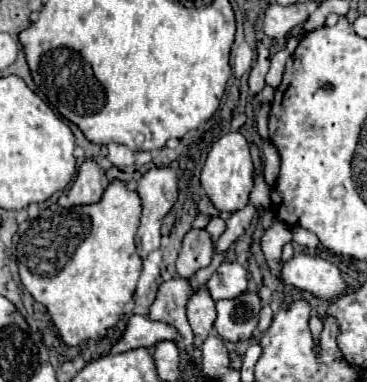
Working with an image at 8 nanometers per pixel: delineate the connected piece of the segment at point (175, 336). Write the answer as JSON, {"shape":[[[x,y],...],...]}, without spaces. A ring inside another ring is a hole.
{"shape":[[[131,316],[127,322],[127,330],[123,332],[121,340],[111,348],[111,352],[117,354],[135,348],[153,348],[163,340],[179,342],[181,334],[177,328],[163,322],[153,322],[147,316]]]}

